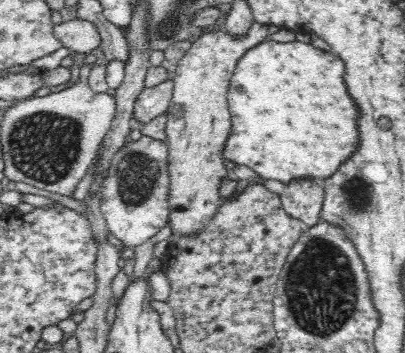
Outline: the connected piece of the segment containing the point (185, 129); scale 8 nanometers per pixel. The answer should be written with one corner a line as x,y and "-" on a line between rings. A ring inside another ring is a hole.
253,22
251,27
248,29
248,32
245,34
239,34
239,36
227,33
227,29
225,29
225,27
223,27
222,30
215,30
214,32
202,32
202,34
195,41
191,42
189,50
183,54
181,60
178,62
176,67
176,75
173,80
171,104
169,104
168,110
165,112
166,133
168,138
168,173
170,178
168,201
170,204
170,222
171,228
173,229
172,233
175,233
175,235
195,235
196,233
201,233
201,230
203,230
207,222
214,216
215,210
219,208
219,204
221,204
223,200
223,196
219,194
219,182
221,182
221,178
227,177
227,168
225,167
225,164
223,164
224,156
222,152
223,146
225,146
225,142
229,136
229,130
231,130
231,115
227,98
230,80
239,59
247,52
247,50
250,49
250,47
253,47
255,44
259,44
259,42
266,40
265,36
267,36
267,32
268,26
260,24
259,22

